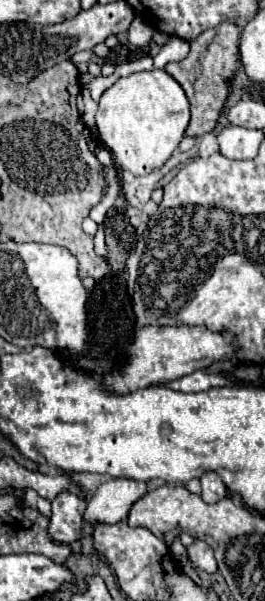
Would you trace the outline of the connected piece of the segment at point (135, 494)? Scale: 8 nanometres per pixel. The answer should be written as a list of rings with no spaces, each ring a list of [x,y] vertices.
[[[112,478],[98,486],[96,494],[90,498],[84,520],[88,524],[116,524],[126,520],[130,506],[148,492],[148,482],[138,482],[130,478]]]

